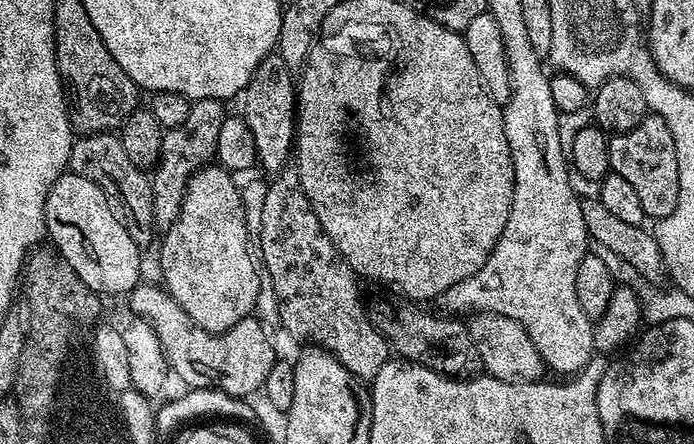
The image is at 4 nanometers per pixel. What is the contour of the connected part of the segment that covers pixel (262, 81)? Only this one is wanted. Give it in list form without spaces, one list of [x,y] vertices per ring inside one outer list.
[[[273,54],[262,60],[258,70],[250,78],[250,82],[244,87],[242,101],[244,109],[242,115],[246,126],[250,126],[250,134],[254,134],[254,146],[259,167],[265,168],[271,174],[279,174],[285,171],[287,162],[294,152],[294,137],[296,135],[296,90],[297,77],[286,66],[286,62]]]

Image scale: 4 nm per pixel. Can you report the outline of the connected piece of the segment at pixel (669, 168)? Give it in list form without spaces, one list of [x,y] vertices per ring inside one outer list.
[[[650,114],[641,124],[634,126],[634,130],[613,135],[608,141],[608,166],[630,182],[649,221],[658,222],[674,214],[674,206],[678,206],[678,154],[674,150],[674,134],[670,134],[670,126],[666,126],[662,117]]]

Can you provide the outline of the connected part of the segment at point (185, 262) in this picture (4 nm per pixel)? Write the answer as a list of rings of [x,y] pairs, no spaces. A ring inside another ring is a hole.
[[[199,168],[190,178],[188,193],[184,196],[182,210],[174,226],[163,233],[164,241],[160,244],[163,287],[174,298],[174,302],[178,302],[178,306],[182,306],[186,314],[190,314],[193,322],[207,332],[225,332],[238,322],[249,319],[256,311],[256,299],[260,289],[262,272],[254,259],[253,245],[252,248],[248,245],[250,233],[244,217],[244,198],[238,184],[236,188],[232,180],[235,180],[233,173],[227,168]]]

